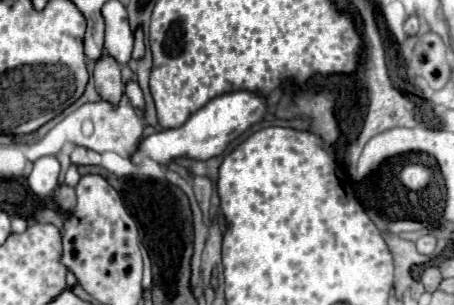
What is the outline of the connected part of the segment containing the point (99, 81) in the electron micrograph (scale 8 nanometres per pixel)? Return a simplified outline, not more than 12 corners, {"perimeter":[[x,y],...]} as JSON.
{"perimeter":[[108,53],[96,61],[94,85],[118,107],[124,95],[120,65]]}

